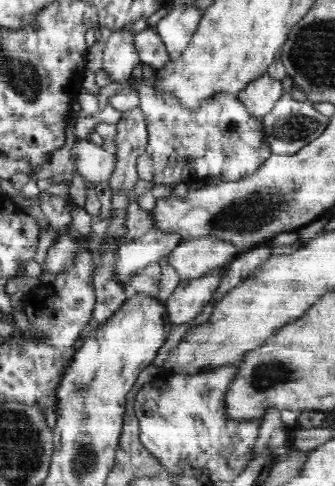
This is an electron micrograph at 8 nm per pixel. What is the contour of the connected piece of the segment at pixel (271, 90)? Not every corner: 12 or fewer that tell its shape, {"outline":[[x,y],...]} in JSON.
{"outline":[[269,75],[249,82],[235,95],[254,117],[272,112],[284,94]]}

